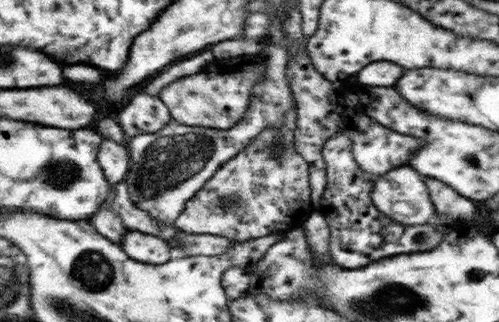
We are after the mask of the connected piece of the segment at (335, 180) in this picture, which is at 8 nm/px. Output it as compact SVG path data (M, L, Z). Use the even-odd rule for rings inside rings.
M336 134L328 138L321 150L325 163L325 186L319 201L318 212L327 220L331 230L327 243L330 248L327 252L331 254L333 263L341 268L356 269L378 261L382 257L430 251L437 247L450 229L440 231L432 225L402 225L382 215L373 206L369 196L378 175L362 171L351 155L350 142L345 135ZM392 237L398 237L398 239L394 241Z

